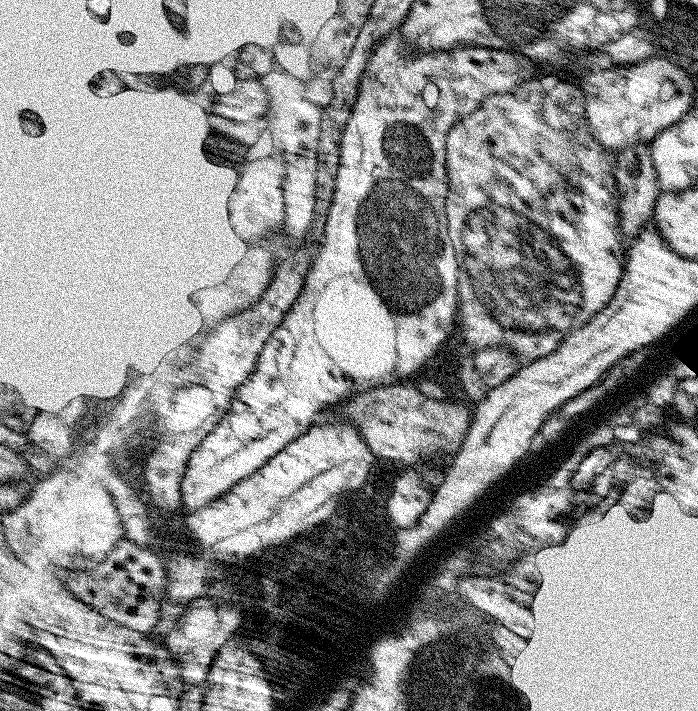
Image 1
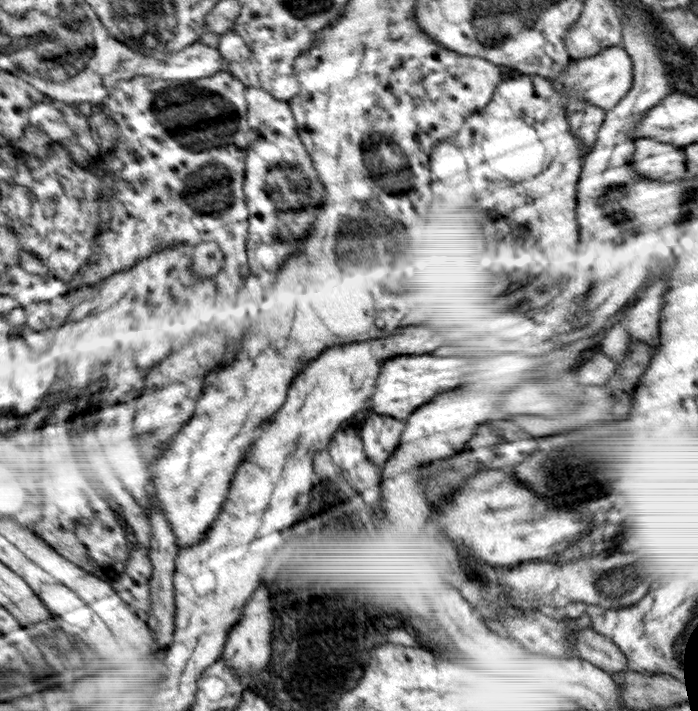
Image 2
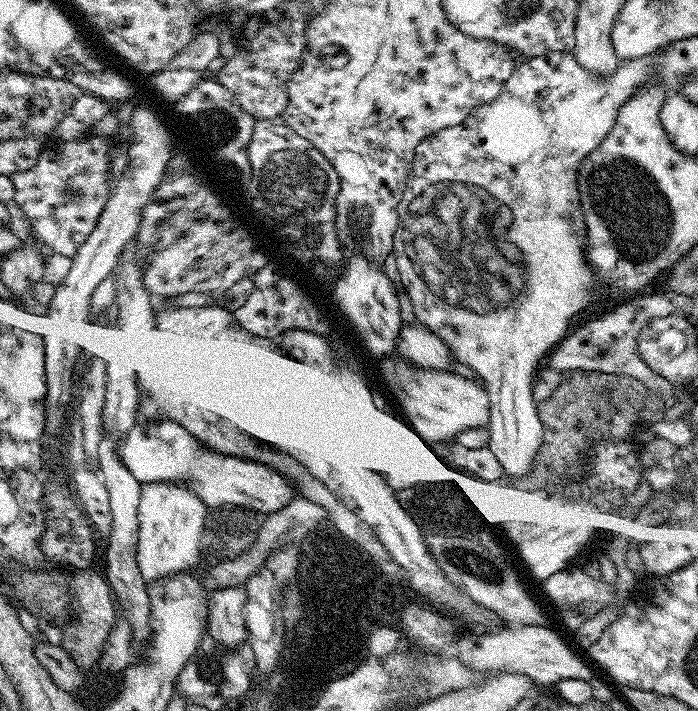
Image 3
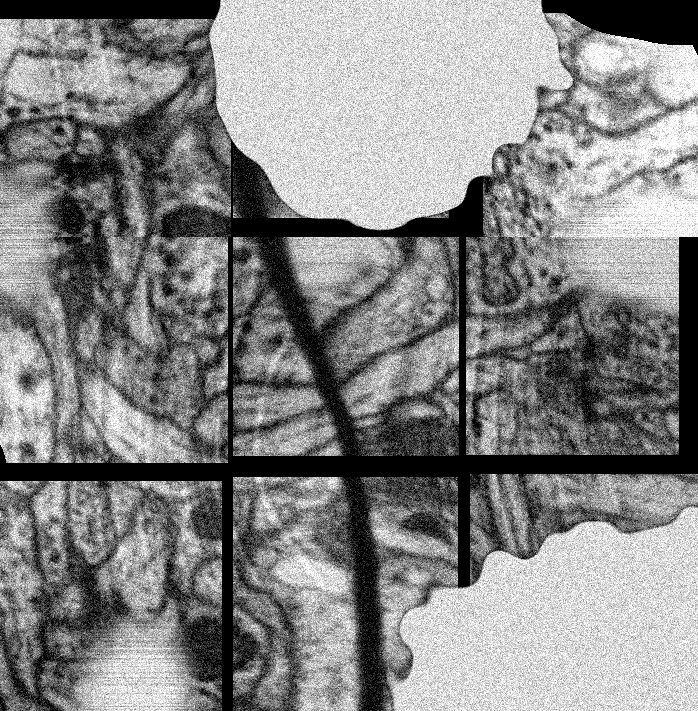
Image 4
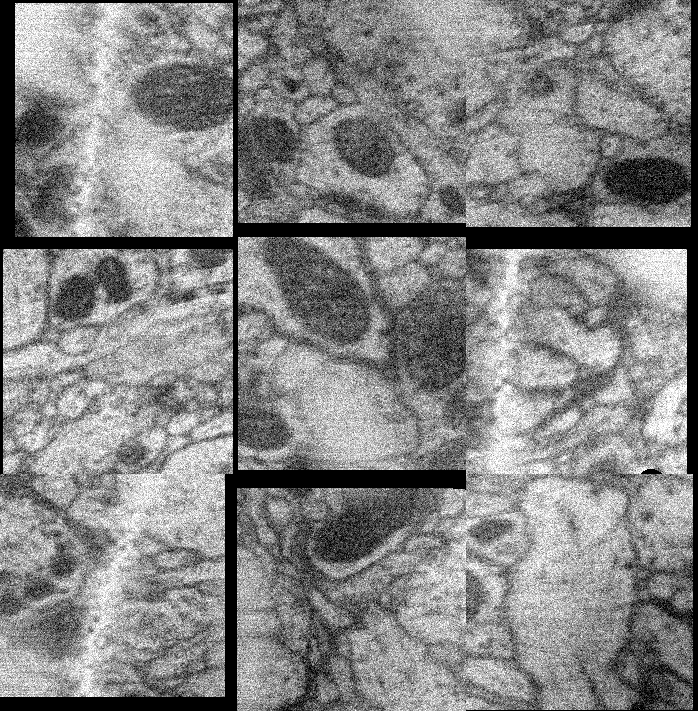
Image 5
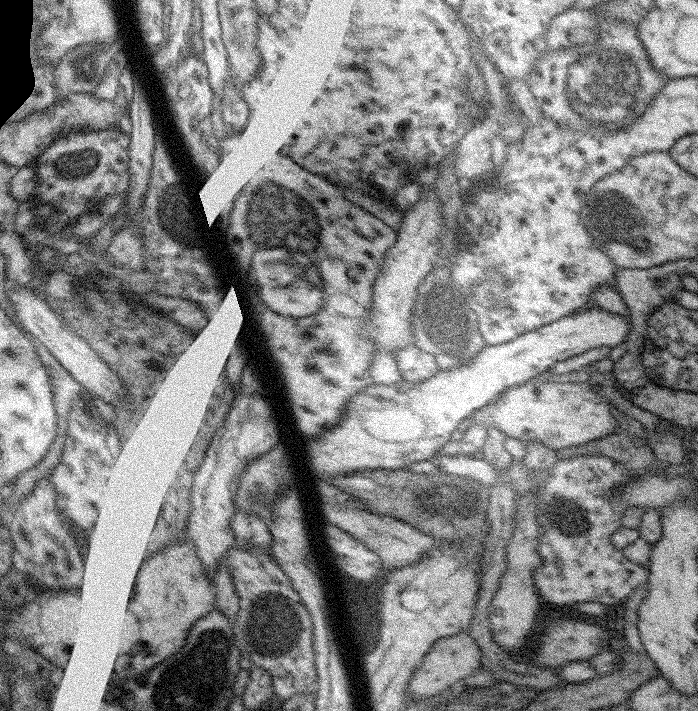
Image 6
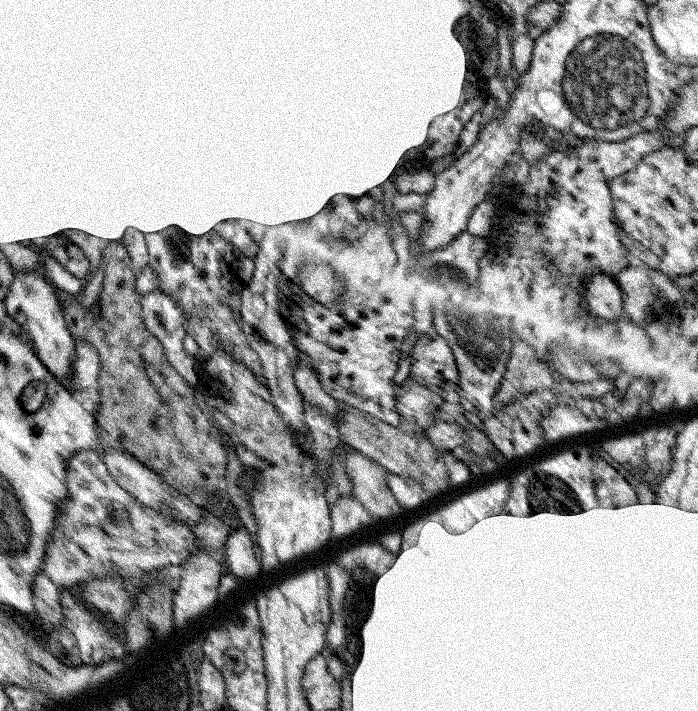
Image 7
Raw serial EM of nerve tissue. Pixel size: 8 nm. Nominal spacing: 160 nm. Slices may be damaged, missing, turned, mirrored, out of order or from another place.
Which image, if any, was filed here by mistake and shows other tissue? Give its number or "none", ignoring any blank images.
5

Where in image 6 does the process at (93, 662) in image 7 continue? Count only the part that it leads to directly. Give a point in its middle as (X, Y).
(53, 558)

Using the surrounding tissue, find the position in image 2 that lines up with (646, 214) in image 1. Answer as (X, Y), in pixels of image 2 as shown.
(589, 176)

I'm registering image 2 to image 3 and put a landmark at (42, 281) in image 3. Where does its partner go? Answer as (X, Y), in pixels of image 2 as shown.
(26, 303)

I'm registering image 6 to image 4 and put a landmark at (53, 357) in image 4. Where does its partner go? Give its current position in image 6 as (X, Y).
(34, 335)

